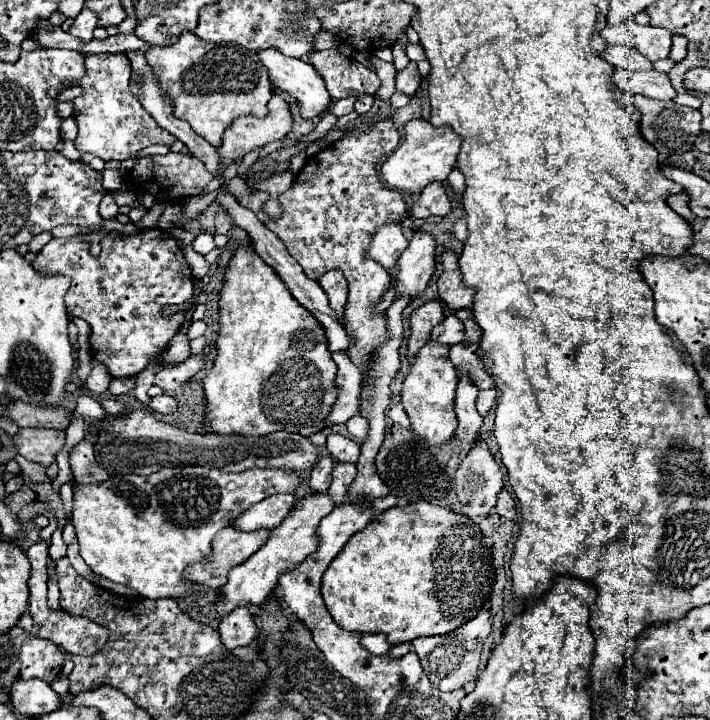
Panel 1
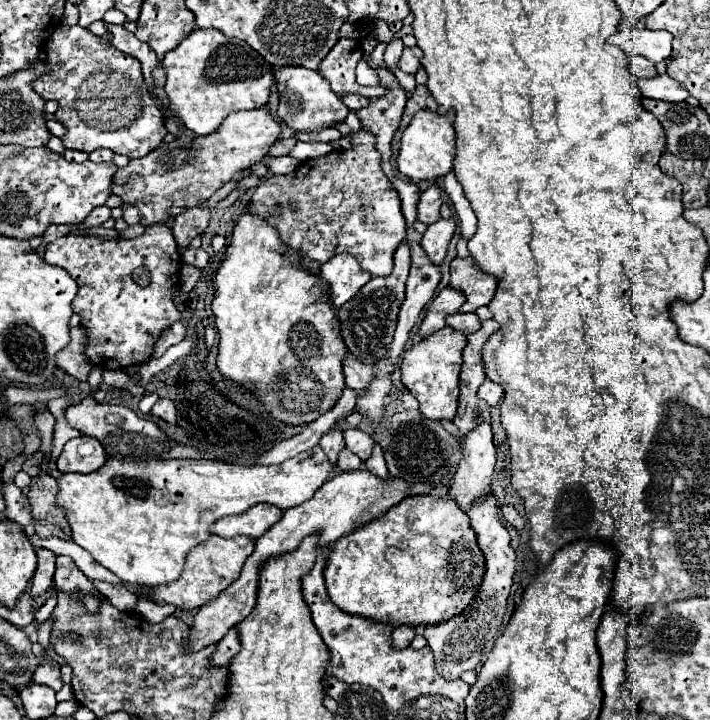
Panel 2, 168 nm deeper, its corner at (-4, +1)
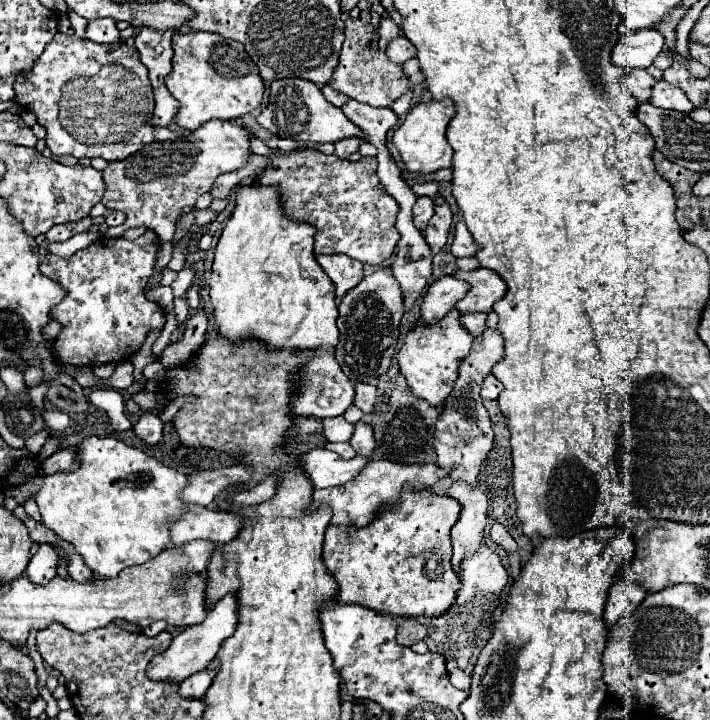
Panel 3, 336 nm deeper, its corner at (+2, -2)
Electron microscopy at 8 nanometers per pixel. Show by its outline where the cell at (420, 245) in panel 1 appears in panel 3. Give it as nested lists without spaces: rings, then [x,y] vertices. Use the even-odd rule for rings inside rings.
[[[436,197],[434,199],[434,205],[436,205],[436,211],[424,231],[424,239],[430,247],[438,247],[442,249],[446,245],[446,239],[450,235],[450,227],[452,227],[452,209],[450,205],[446,203],[444,197]]]

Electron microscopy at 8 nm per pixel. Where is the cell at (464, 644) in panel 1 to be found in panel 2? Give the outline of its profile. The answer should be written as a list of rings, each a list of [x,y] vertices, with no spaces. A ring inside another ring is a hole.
[[[490,492],[490,496],[484,496],[484,500],[476,500],[468,510],[470,524],[478,536],[478,546],[482,548],[482,552],[486,556],[486,574],[484,574],[478,596],[472,600],[472,604],[466,608],[466,612],[450,618],[444,624],[426,626],[422,632],[428,642],[428,648],[434,652],[436,672],[440,676],[444,676],[446,680],[458,680],[462,676],[462,672],[476,670],[480,664],[482,650],[486,648],[486,642],[492,640],[502,626],[502,616],[506,610],[506,600],[508,600],[512,576],[516,570],[516,554],[510,546],[510,534],[498,514],[498,510],[500,510],[500,504],[492,492]]]

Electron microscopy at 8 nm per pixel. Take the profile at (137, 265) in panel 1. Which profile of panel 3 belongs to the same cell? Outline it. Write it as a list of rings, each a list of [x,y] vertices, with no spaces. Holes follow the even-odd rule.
[[[146,231],[134,241],[100,237],[88,249],[82,249],[72,257],[46,253],[40,263],[40,273],[66,289],[66,297],[52,307],[50,315],[62,325],[60,335],[52,343],[52,355],[58,363],[74,367],[120,363],[142,347],[152,329],[164,327],[164,311],[144,297],[144,287],[154,273],[158,247],[158,235]]]

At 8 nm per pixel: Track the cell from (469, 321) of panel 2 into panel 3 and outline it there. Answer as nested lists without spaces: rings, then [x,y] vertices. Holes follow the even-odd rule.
[[[466,313],[462,315],[462,323],[474,337],[482,335],[486,329],[486,313]]]

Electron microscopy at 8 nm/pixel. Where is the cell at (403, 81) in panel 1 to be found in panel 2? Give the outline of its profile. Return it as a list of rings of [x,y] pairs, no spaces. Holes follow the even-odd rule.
[[[414,46],[414,48],[404,48],[404,54],[402,54],[400,62],[398,62],[398,68],[400,68],[402,72],[416,74],[416,72],[422,68],[420,60],[422,60],[422,50],[420,50],[418,46]]]

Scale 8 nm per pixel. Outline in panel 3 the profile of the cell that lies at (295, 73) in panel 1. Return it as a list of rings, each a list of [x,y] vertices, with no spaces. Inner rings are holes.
[[[280,79],[272,81],[272,93],[268,107],[256,117],[256,121],[270,133],[284,139],[302,139],[316,143],[336,143],[346,137],[358,137],[364,141],[364,133],[352,121],[346,119],[340,107],[328,103],[318,85],[304,79]]]

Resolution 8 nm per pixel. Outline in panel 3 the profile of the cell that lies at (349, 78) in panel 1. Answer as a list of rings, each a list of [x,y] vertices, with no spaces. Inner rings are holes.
[[[348,19],[346,21],[346,31],[344,31],[344,47],[340,53],[340,65],[334,71],[334,79],[330,81],[330,87],[336,91],[372,105],[372,107],[390,107],[398,97],[402,97],[410,89],[408,75],[404,75],[402,65],[396,65],[388,59],[386,51],[380,51],[378,47],[378,31],[372,27],[372,23],[362,23],[358,19]]]

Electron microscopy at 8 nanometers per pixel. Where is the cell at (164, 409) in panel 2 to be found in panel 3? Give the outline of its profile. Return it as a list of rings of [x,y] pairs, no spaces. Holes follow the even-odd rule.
[[[144,413],[140,417],[140,421],[134,425],[134,433],[144,445],[156,445],[162,439],[162,421],[160,421],[160,417],[156,417],[152,413]]]

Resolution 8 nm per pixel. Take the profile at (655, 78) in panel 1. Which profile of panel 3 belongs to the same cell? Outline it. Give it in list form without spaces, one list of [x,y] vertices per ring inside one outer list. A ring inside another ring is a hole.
[[[658,81],[654,85],[650,103],[660,107],[660,109],[674,109],[674,111],[680,111],[680,113],[690,113],[694,109],[694,105],[684,95],[684,91],[674,87],[674,85],[668,85],[666,81]]]

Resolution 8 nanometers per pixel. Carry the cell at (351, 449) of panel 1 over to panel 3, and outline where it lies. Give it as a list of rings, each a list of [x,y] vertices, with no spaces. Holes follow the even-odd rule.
[[[358,421],[356,423],[356,431],[350,439],[350,445],[354,447],[354,451],[358,455],[372,455],[374,451],[374,431],[372,425],[366,421]]]

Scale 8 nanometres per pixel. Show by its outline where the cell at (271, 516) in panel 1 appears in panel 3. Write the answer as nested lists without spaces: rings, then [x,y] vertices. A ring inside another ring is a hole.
[[[184,505],[184,515],[172,523],[172,545],[186,545],[196,539],[206,539],[216,545],[224,545],[236,537],[244,519],[236,513],[214,511],[200,505]]]

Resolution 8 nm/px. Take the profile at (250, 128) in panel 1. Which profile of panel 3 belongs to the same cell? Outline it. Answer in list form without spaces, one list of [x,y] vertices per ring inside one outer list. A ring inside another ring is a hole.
[[[214,119],[196,131],[184,133],[176,141],[152,141],[136,155],[112,161],[102,171],[106,183],[102,203],[106,209],[126,213],[126,223],[109,228],[106,237],[122,237],[126,230],[144,225],[162,241],[170,241],[174,235],[172,223],[178,221],[182,209],[194,205],[200,195],[208,193],[218,175],[246,165],[246,159],[250,157],[250,139],[252,135],[242,125]]]

